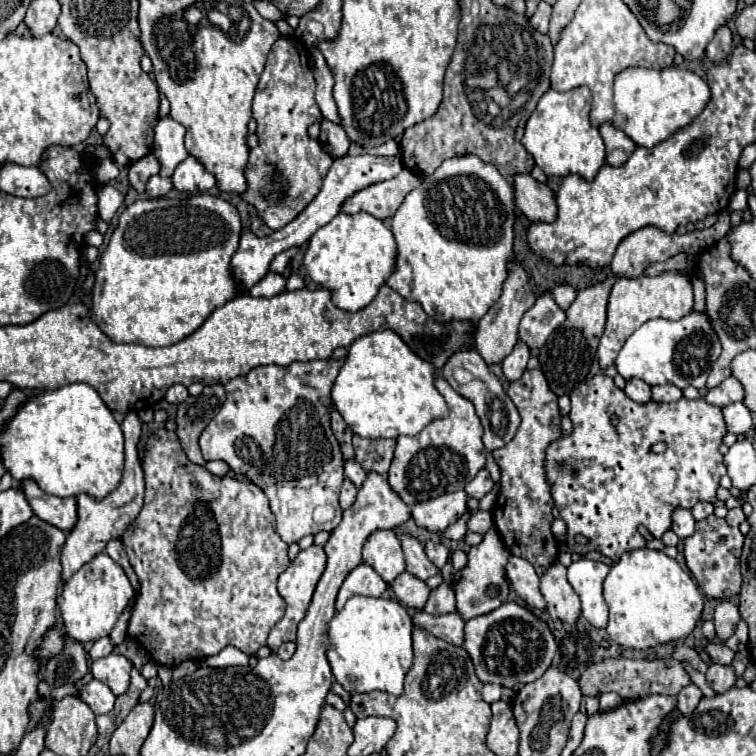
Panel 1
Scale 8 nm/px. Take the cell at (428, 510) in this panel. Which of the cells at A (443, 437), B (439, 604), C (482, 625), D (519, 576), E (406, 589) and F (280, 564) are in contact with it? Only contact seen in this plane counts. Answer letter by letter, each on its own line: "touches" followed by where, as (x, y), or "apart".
A: touches (436, 496)
B: apart
C: apart
D: apart
E: apart
F: apart

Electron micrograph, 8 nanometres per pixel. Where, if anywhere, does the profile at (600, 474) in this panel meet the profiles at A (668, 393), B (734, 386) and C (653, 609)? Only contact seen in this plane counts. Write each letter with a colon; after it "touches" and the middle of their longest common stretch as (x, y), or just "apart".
A: touches (666, 402)
B: touches (709, 402)
C: touches (629, 550)

